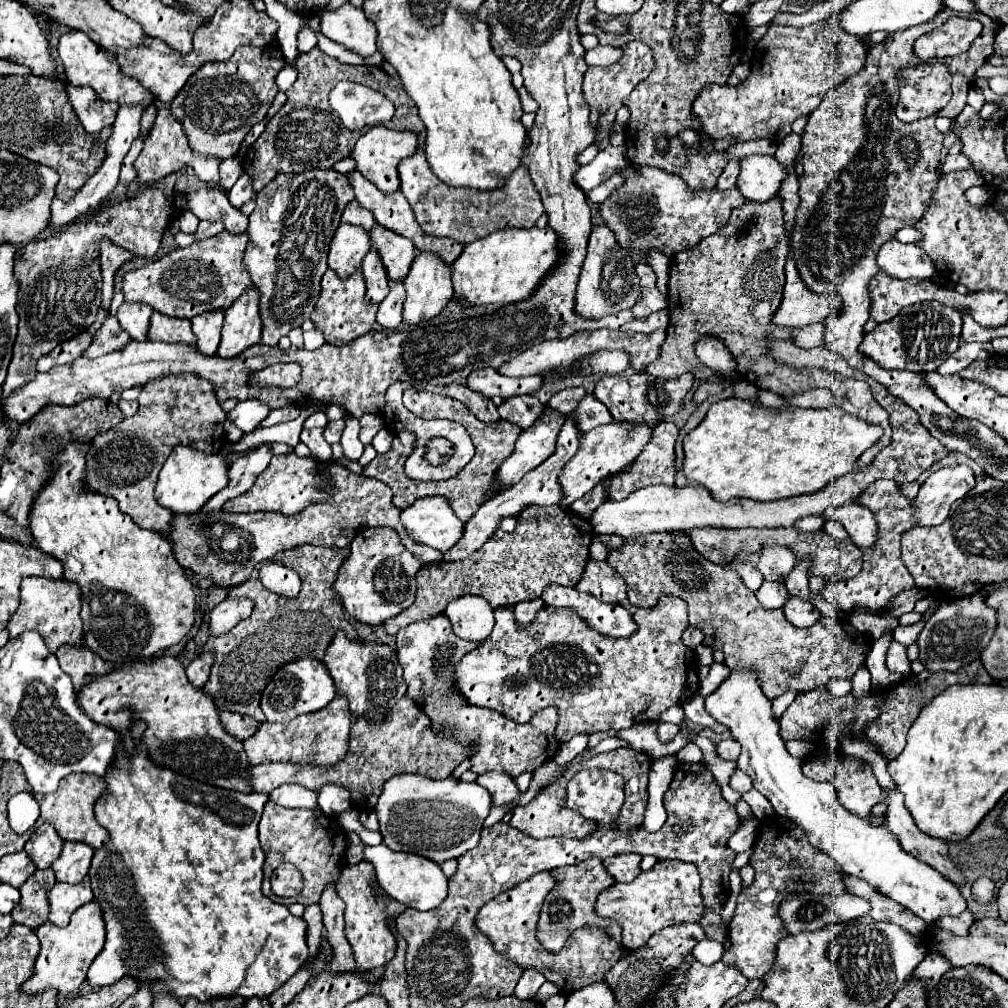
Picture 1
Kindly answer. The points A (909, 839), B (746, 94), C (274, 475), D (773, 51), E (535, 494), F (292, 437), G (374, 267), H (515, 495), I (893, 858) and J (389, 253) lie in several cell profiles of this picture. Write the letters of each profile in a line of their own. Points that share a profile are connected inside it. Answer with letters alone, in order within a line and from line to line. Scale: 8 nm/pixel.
A
B D
C
E H
F
G
I
J

